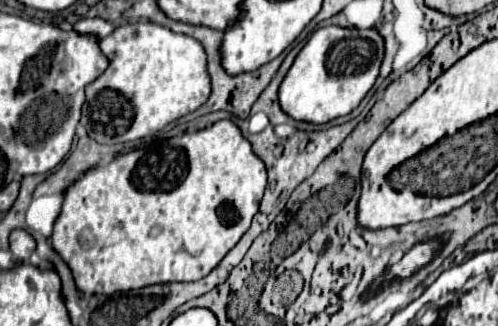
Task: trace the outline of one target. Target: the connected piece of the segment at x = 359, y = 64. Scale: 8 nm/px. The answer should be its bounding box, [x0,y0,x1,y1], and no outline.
[278,28,384,124]

